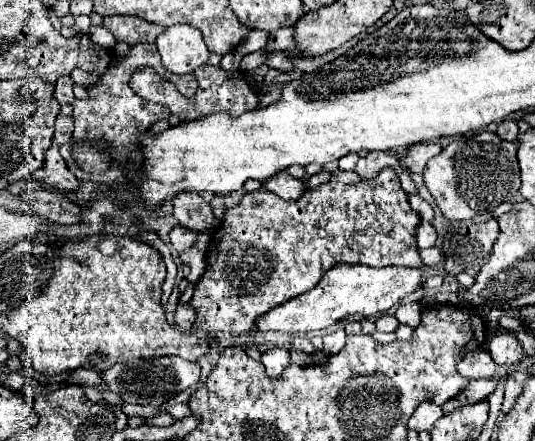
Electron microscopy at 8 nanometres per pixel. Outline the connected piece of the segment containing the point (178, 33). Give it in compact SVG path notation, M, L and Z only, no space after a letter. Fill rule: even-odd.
M190 25L166 27L156 39L156 47L164 67L176 75L194 73L194 69L204 65L210 57L200 29Z

